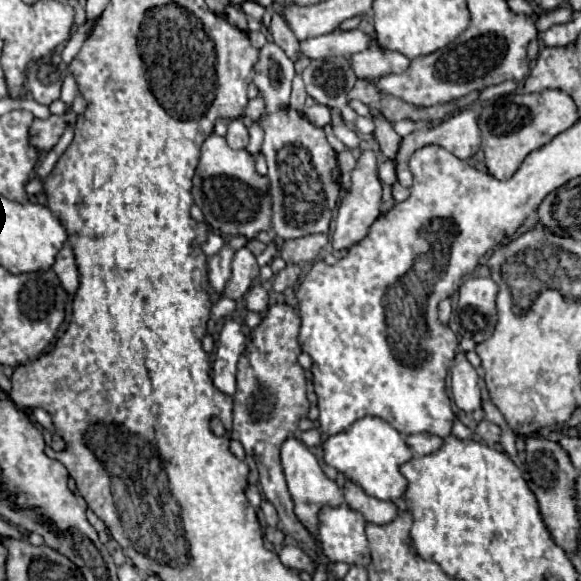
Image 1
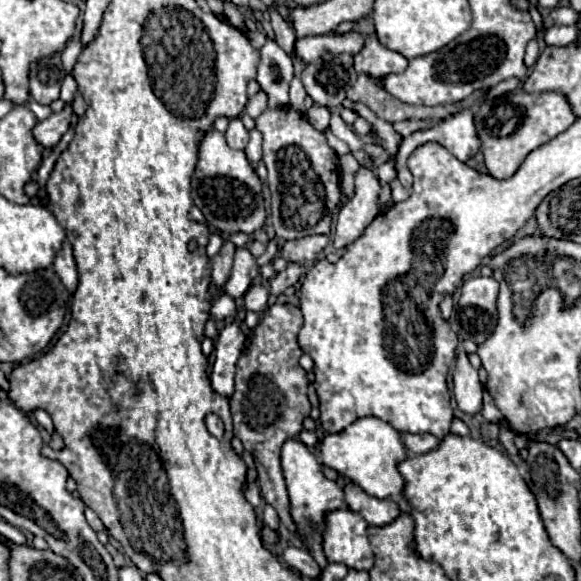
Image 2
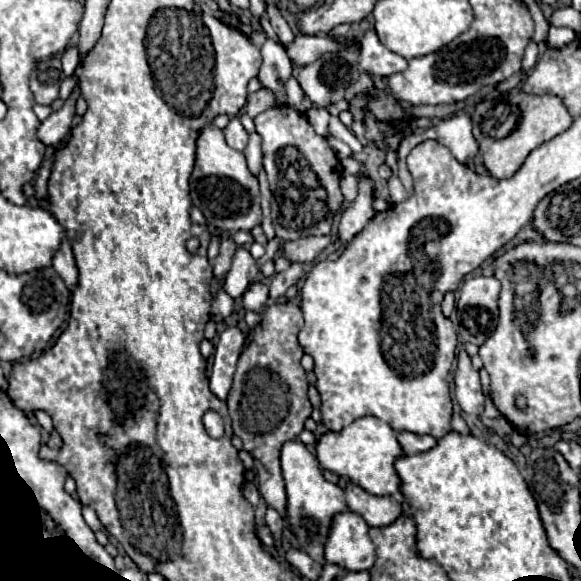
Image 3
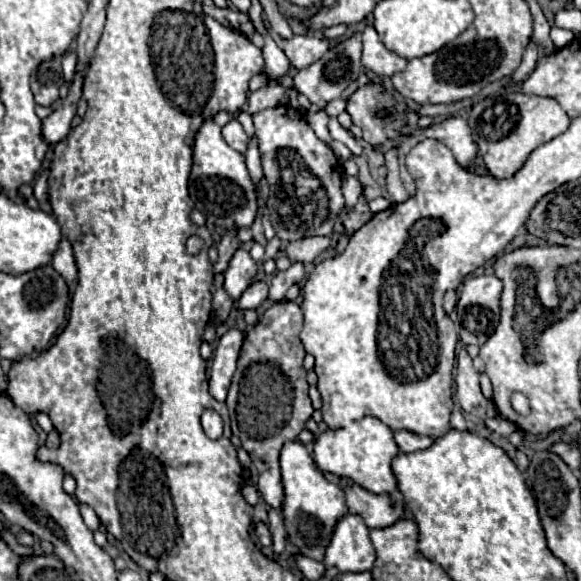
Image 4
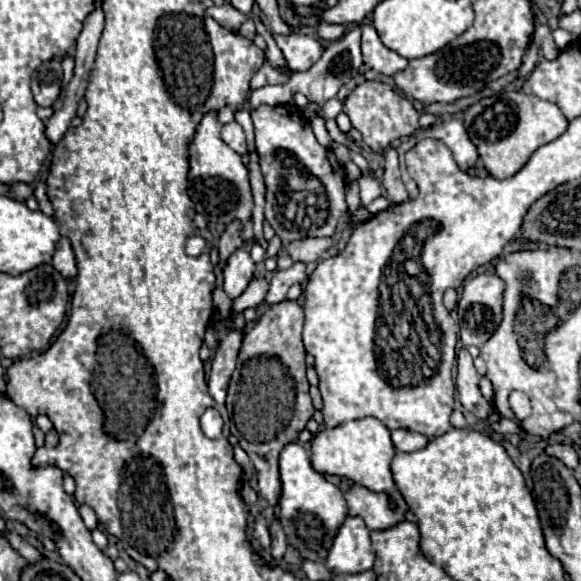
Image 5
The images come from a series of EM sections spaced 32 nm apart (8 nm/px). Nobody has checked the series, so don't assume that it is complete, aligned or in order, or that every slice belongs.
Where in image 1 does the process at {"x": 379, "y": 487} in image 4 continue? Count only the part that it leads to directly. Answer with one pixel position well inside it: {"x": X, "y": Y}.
{"x": 370, "y": 451}

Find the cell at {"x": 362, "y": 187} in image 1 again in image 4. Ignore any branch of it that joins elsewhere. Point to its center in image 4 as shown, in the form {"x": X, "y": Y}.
{"x": 358, "y": 217}

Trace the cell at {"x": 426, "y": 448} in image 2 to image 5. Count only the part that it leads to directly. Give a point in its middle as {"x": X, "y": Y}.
{"x": 405, "y": 441}

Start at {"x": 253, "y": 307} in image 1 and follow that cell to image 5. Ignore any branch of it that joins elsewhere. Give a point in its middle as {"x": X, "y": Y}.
{"x": 258, "y": 288}

